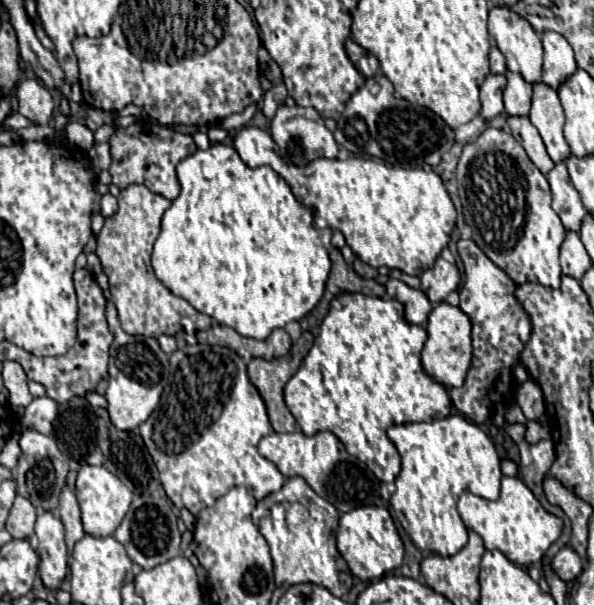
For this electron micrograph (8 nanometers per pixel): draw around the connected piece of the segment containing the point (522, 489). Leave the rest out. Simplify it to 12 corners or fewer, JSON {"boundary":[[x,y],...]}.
{"boundary":[[517,477],[501,497],[465,491],[463,523],[523,567],[539,563],[563,521]]}

